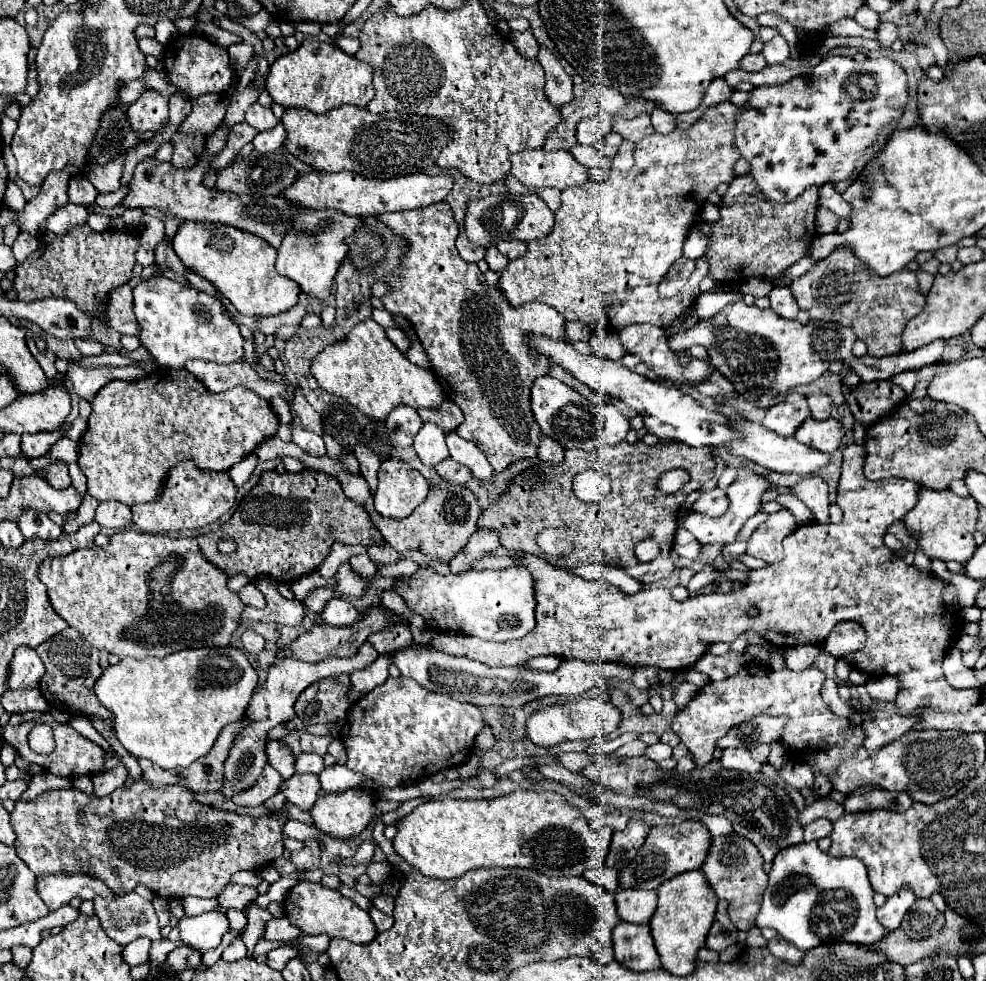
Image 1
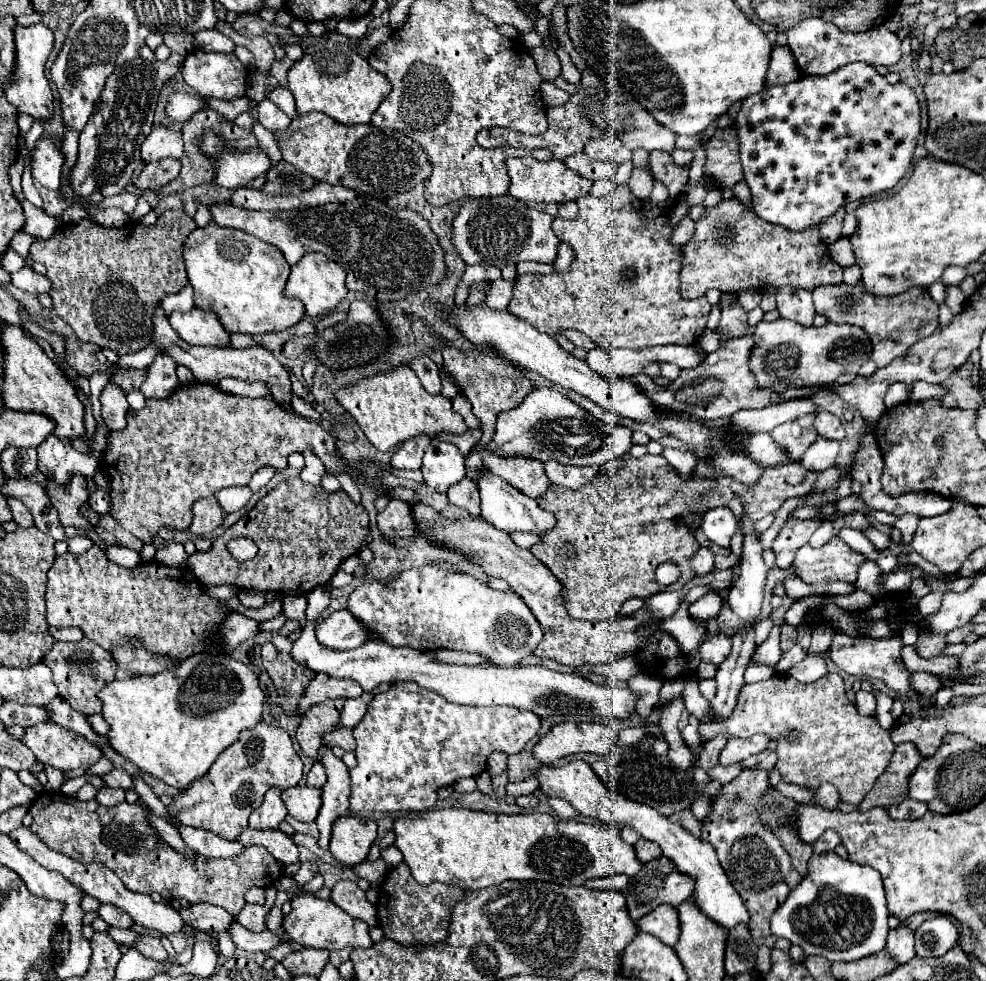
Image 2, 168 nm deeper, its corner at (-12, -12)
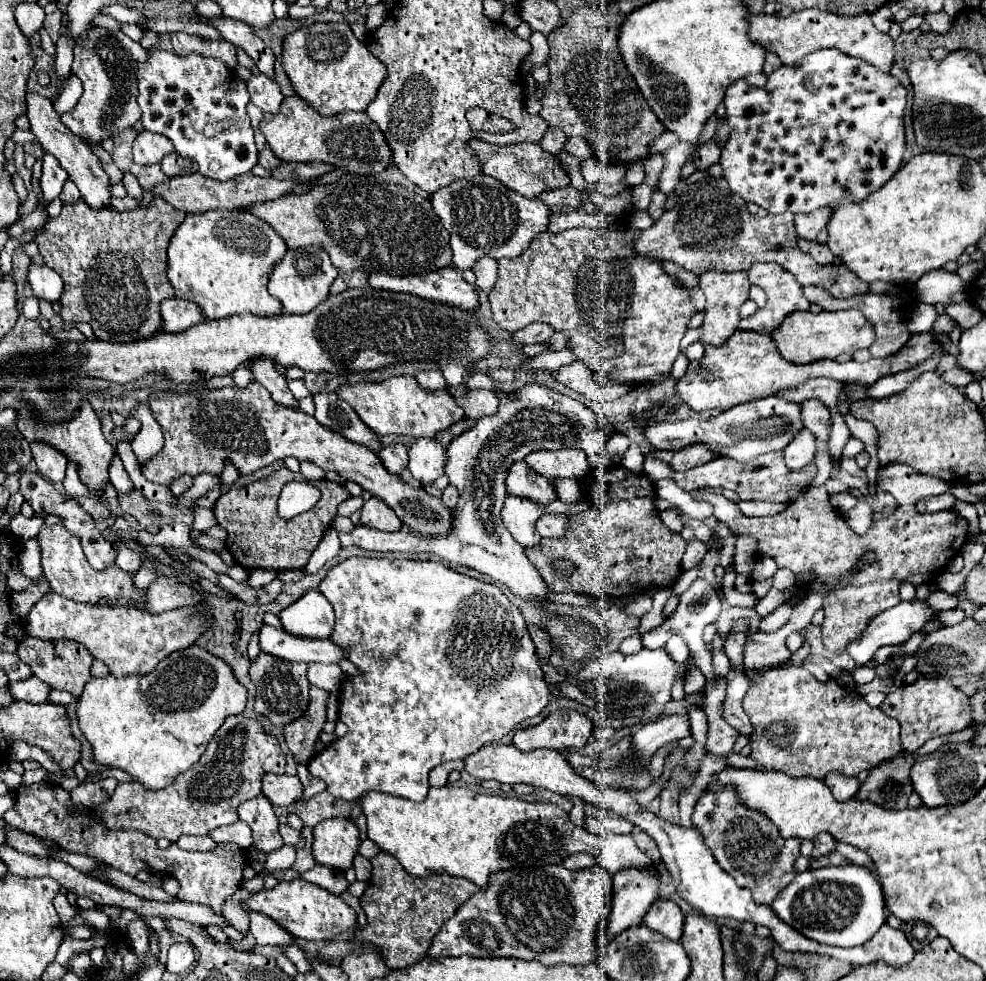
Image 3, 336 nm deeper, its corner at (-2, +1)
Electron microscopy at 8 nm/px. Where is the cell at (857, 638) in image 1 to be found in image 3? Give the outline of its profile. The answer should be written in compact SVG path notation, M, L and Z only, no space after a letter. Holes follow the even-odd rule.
M812 487L808 491L804 491L798 499L790 501L788 507L774 515L774 517L746 517L742 515L742 511L738 509L738 505L734 507L732 501L728 501L722 495L716 493L708 493L708 491L696 491L690 493L694 499L706 499L712 503L714 507L714 517L718 521L724 521L736 535L752 535L758 541L758 551L762 555L768 555L776 561L778 567L788 567L790 571L794 571L794 575L804 575L804 585L810 583L808 591L818 591L822 587L830 587L830 597L824 601L824 611L826 611L826 619L822 623L822 635L824 635L824 643L826 649L830 651L844 651L846 643L850 643L850 639L856 639L862 633L862 627L866 627L866 623L878 615L878 611L886 611L890 607L895 607L900 603L900 583L908 581L912 585L922 585L922 583L930 583L934 579L934 575L942 573L948 563L960 553L962 545L968 539L968 523L966 519L962 519L956 511L938 511L938 513L918 513L914 507L906 507L902 505L900 509L896 509L890 517L882 517L876 519L870 529L866 531L866 535L856 535L842 513L838 513L830 501L828 501L828 491L824 487ZM866 553L874 553L874 559L870 563L862 563L862 555Z

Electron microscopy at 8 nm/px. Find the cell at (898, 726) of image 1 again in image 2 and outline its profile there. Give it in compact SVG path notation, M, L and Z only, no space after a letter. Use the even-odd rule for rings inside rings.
M912 742L898 744L894 750L894 756L884 770L884 774L876 780L874 788L868 792L868 796L858 804L858 812L866 812L874 806L886 806L896 800L904 800L908 776L914 772L918 762L922 760L920 752L916 752Z

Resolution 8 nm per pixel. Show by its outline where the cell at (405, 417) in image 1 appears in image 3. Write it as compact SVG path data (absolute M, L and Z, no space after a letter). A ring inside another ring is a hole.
M388 445L378 451L378 457L382 465L394 475L400 475L408 467L408 449L404 445Z

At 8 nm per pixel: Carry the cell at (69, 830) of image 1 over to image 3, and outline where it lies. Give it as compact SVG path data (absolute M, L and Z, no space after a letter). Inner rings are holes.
M34 783L28 787L20 785L16 791L16 803L4 813L4 821L14 823L14 827L26 833L50 839L68 853L94 857L102 863L118 867L120 871L126 871L128 875L136 875L142 869L150 873L168 873L180 883L180 891L176 895L180 901L206 905L216 915L220 915L224 899L238 889L242 867L248 863L246 849L232 843L222 843L218 849L206 853L190 853L182 851L176 843L172 843L168 849L158 849L156 839L150 839L150 835L142 835L138 831L106 831L102 823L94 823L94 819L90 819L90 811L70 803L68 791L48 783ZM70 809L76 809L76 813L72 815Z

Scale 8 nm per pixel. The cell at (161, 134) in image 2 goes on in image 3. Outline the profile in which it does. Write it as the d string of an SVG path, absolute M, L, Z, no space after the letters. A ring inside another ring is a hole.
M144 131L136 137L134 141L134 161L140 165L154 165L160 163L166 155L170 155L174 151L174 145L162 137L162 135L154 135L150 131Z

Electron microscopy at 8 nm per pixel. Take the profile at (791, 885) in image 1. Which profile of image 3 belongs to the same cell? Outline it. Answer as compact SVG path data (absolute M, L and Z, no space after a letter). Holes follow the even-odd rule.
M858 865L808 869L798 873L778 899L774 899L772 909L784 923L792 925L808 939L834 947L862 945L870 941L886 921L884 897L877 876Z

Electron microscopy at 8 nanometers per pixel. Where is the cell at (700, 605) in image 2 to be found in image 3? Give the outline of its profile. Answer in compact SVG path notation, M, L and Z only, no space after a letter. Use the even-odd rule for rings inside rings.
M696 579L692 583L692 587L684 595L680 595L680 603L678 603L678 609L674 611L674 615L670 615L664 625L642 633L642 643L646 649L658 649L658 647L664 647L672 635L682 635L690 647L690 653L694 655L694 661L698 663L700 671L704 673L704 677L708 681L718 681L720 677L714 673L714 667L712 667L712 651L706 647L706 643L702 639L704 627L714 623L718 619L718 615L720 615L720 597L718 597L716 589L710 583L706 583L704 579Z

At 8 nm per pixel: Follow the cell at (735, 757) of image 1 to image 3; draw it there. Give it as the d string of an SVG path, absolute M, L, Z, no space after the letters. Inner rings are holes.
M706 791L692 815L694 827L704 835L704 843L712 851L718 865L730 873L738 885L752 891L752 897L758 903L770 905L776 895L790 885L796 875L794 863L800 855L800 839L780 837L776 825L768 821L758 811L750 811L738 803L738 797L732 791Z

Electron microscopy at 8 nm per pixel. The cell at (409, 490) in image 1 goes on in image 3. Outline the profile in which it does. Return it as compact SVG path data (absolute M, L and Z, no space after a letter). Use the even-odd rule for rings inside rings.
M374 497L364 503L362 513L360 513L360 525L372 527L378 531L400 531L400 527L402 527L396 513L390 511L390 507L386 507L386 503L382 503L380 499L374 499Z

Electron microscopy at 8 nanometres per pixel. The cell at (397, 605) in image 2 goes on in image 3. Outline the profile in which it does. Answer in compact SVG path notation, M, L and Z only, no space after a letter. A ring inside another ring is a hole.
M348 557L346 561L328 569L326 577L320 581L318 591L332 603L336 613L336 625L332 635L328 637L332 643L344 649L344 657L352 661L360 673L348 677L338 691L340 711L338 719L348 725L348 733L342 739L336 739L318 755L312 757L308 763L308 771L312 777L318 777L326 783L326 791L338 799L358 801L362 793L368 791L382 791L388 795L398 795L410 801L422 801L428 793L428 773L450 759L464 759L466 755L478 751L478 747L486 743L496 743L502 739L514 725L522 723L524 719L536 717L552 699L550 689L544 681L544 671L538 663L532 637L524 625L522 613L508 601L508 597L496 587L494 583L484 583L472 579L468 575L456 573L450 567L438 561L412 561L412 559L372 559L372 557Z

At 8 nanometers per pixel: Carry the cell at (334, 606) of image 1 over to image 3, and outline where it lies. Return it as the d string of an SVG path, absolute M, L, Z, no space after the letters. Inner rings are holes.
M308 591L280 611L282 629L296 637L324 639L334 629L334 611L320 591Z

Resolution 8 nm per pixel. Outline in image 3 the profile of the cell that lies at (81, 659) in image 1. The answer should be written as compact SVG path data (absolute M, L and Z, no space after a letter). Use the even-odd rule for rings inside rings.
M28 639L22 641L18 645L18 657L32 667L32 673L44 681L46 685L50 685L52 689L60 689L60 691L68 691L74 697L80 697L84 691L84 685L90 679L90 665L92 665L92 655L84 649L78 647L76 643L46 643L40 639Z

